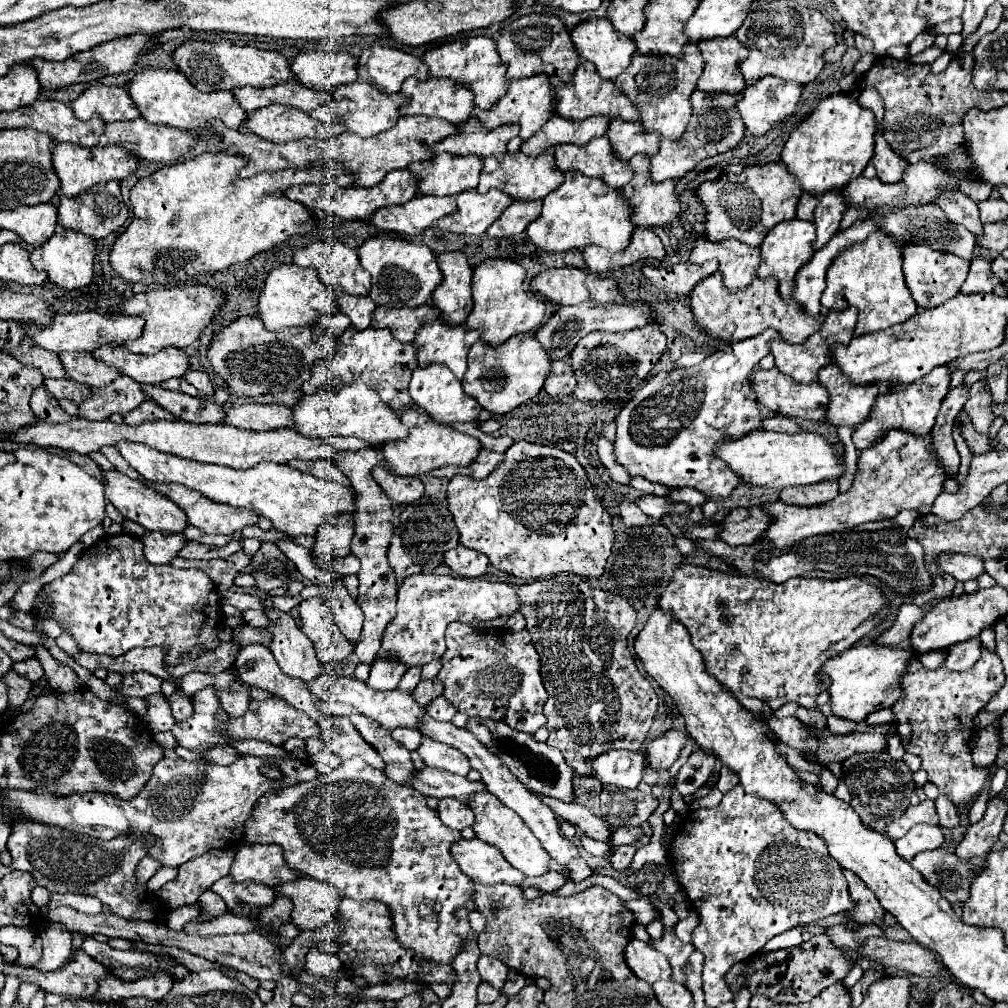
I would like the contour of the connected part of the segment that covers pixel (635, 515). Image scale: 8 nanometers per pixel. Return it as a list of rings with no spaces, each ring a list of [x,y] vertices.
[[[619,500],[617,508],[619,508],[619,516],[625,522],[625,526],[645,526],[645,524],[657,522],[657,520],[645,516],[641,512],[641,508],[637,508],[637,504],[633,500]]]

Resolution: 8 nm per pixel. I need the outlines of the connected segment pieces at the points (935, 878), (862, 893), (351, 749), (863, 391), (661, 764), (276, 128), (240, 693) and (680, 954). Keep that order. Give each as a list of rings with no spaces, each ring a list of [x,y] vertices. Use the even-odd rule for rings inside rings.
[[[939,848],[931,852],[919,852],[911,866],[923,874],[923,878],[941,890],[941,894],[955,904],[963,904],[969,898],[969,886],[973,876],[985,868],[985,860],[959,860],[955,854]]]
[[[843,870],[847,884],[849,884],[849,896],[855,902],[855,908],[845,912],[853,922],[857,924],[881,924],[885,918],[885,908],[881,908],[879,900],[873,896],[865,884],[861,884],[859,876],[853,876],[853,872]]]
[[[335,718],[335,724],[339,728],[333,728],[333,720],[321,722],[321,728],[323,728],[321,740],[325,742],[325,746],[329,750],[339,752],[343,758],[345,758],[345,754],[347,756],[365,756],[367,764],[371,764],[373,768],[377,768],[377,770],[385,768],[385,762],[381,760],[381,754],[359,736],[359,732],[353,728],[353,724],[347,718]],[[341,730],[345,734],[339,734]]]
[[[829,364],[819,372],[819,384],[829,392],[825,422],[831,426],[857,426],[869,416],[869,410],[879,394],[877,384],[855,385],[839,372],[839,367]]]
[[[677,730],[667,732],[665,736],[653,740],[647,746],[647,762],[655,770],[669,770],[673,762],[679,758],[679,752],[685,746],[685,742],[687,738],[683,732],[677,732]]]
[[[265,106],[249,114],[245,128],[257,136],[265,136],[271,142],[291,140],[327,140],[339,136],[345,128],[341,124],[325,124],[313,120],[309,114],[291,106]]]
[[[243,684],[243,686],[231,686],[229,692],[221,692],[217,690],[217,696],[225,708],[225,712],[229,716],[241,716],[245,710],[247,710],[247,704],[249,704],[249,684]]]
[[[665,930],[665,934],[663,934],[661,940],[657,940],[657,942],[655,940],[649,940],[649,944],[653,948],[657,948],[659,952],[663,952],[669,958],[669,962],[671,962],[671,966],[673,966],[675,972],[679,972],[687,964],[689,954],[693,952],[693,944],[681,942],[675,936],[675,932],[667,932],[667,930]]]

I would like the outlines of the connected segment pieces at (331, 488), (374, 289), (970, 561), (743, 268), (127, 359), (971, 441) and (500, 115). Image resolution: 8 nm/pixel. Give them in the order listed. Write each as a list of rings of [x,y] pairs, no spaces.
[[[121,442],[117,444],[121,456],[145,478],[161,484],[181,484],[193,488],[207,496],[209,500],[217,500],[221,504],[229,504],[235,508],[247,508],[265,516],[273,522],[273,528],[279,532],[297,538],[297,536],[317,536],[317,528],[327,524],[331,516],[355,516],[355,490],[351,486],[339,486],[335,482],[327,482],[315,478],[311,474],[303,474],[287,464],[257,464],[245,470],[221,468],[219,464],[197,464],[195,460],[185,460],[173,454],[163,454],[145,444]]]
[[[377,236],[363,242],[359,248],[361,266],[371,274],[371,300],[377,306],[393,306],[393,308],[417,308],[429,302],[433,290],[441,284],[441,270],[437,266],[435,254],[425,244],[415,244],[403,238],[393,236]]]
[[[943,554],[939,560],[943,572],[955,576],[961,582],[967,582],[971,578],[979,578],[985,568],[983,568],[983,560],[979,556],[961,556],[961,554]]]
[[[704,236],[699,237],[691,250],[689,262],[703,264],[711,258],[719,260],[719,272],[723,274],[723,284],[729,290],[747,288],[757,276],[759,250],[753,250],[739,240],[711,242]]]
[[[101,346],[93,352],[95,360],[117,368],[141,384],[161,384],[169,378],[179,378],[189,370],[189,358],[179,348],[163,348],[157,354],[133,354],[121,346]]]
[[[965,412],[959,414],[959,418],[963,420],[963,438],[969,446],[969,450],[973,452],[973,455],[981,455],[990,450],[989,448],[989,438],[983,436],[983,434],[975,434],[973,426],[971,426],[971,420]]]
[[[537,74],[537,76],[529,76],[529,78],[521,78],[521,80],[513,80],[509,84],[509,90],[505,92],[505,96],[495,102],[489,110],[481,110],[481,108],[473,108],[471,116],[481,120],[481,124],[489,130],[501,126],[501,124],[519,124],[519,136],[523,140],[531,138],[545,122],[549,116],[553,116],[555,108],[553,108],[553,100],[555,100],[555,94],[553,94],[553,88],[547,80],[545,74]]]

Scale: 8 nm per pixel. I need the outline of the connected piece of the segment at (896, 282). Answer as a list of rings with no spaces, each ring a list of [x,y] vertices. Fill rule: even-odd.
[[[873,232],[865,244],[855,244],[841,252],[827,270],[827,288],[821,294],[821,306],[825,310],[859,308],[855,336],[879,332],[911,318],[917,312],[917,304],[905,286],[897,244],[885,232]]]

